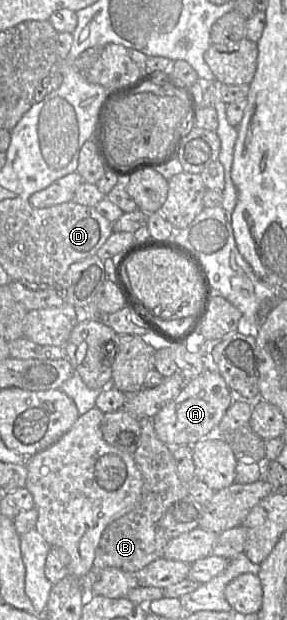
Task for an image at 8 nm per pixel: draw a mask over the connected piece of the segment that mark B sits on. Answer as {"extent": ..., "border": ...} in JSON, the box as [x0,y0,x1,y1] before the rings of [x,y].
{"extent":[94,417,204,573],"border":[[[140,417],[139,421],[140,442],[132,456],[143,479],[141,499],[133,509],[110,522],[103,530],[95,552],[94,569],[115,567],[138,573],[149,563],[163,558],[165,546],[171,538],[199,528],[204,513],[204,505],[197,502],[188,490],[187,482],[197,479],[192,446],[166,445],[157,437],[150,417]]]}

